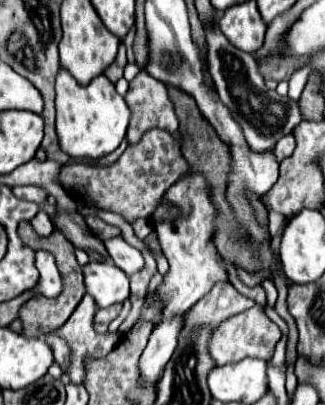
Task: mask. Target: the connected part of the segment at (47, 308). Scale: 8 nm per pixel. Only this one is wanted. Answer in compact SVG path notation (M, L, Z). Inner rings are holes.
M22 222L20 228L18 228L18 232L20 232L20 236L26 240L26 244L28 244L30 248L34 248L34 250L44 248L44 250L48 250L48 252L54 254L54 256L56 256L58 270L62 272L62 278L64 278L64 292L62 292L58 298L46 300L44 296L36 296L34 300L28 300L28 302L20 308L20 320L22 320L24 330L26 330L24 334L26 334L28 338L40 338L40 334L50 334L52 330L58 330L60 326L64 326L66 320L72 316L72 312L76 310L76 306L80 304L80 300L82 300L84 294L86 294L84 274L82 274L80 264L76 262L76 254L74 254L76 248L74 248L74 244L72 244L66 236L62 236L60 232L54 232L52 236L42 238L42 236L38 236L38 234L34 232L34 228L32 228L30 222Z

